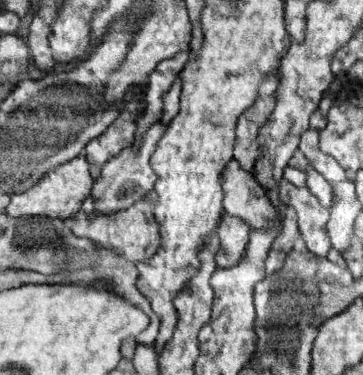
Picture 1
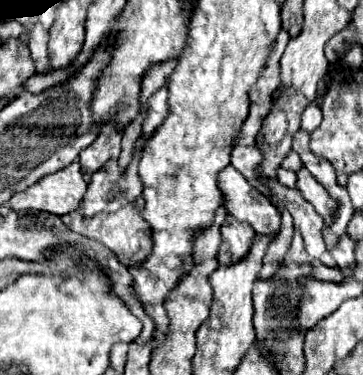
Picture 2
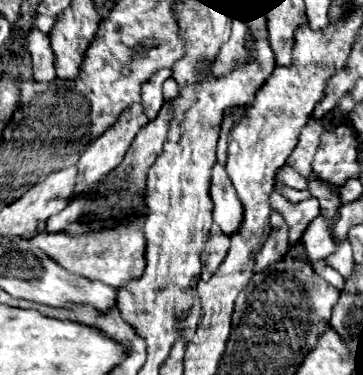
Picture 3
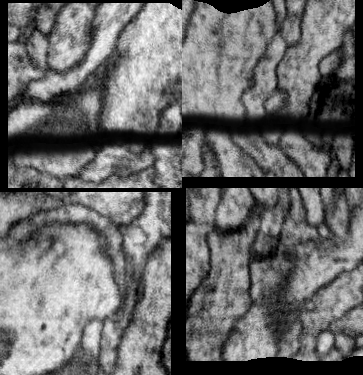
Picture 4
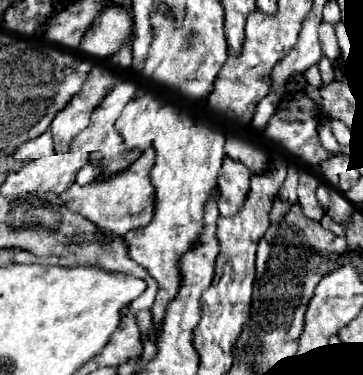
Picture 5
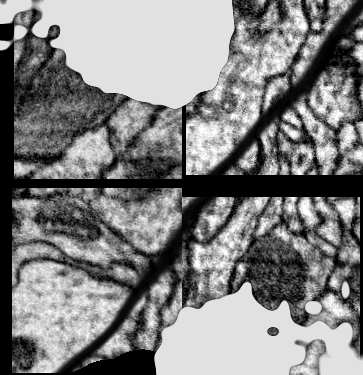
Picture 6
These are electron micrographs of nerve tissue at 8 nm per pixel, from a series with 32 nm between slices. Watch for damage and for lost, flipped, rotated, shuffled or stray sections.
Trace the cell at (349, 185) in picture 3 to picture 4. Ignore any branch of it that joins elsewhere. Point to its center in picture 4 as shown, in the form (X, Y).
(343, 144)

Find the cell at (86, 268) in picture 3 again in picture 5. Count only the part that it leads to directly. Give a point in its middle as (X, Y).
(123, 204)

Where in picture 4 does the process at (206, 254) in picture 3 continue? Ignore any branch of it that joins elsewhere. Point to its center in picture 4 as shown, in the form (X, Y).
(238, 202)

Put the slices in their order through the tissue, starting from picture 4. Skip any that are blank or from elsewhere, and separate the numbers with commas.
4, 2, 1, 5, 6, 3

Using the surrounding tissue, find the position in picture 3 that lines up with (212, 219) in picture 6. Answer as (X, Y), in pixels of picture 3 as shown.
(212, 260)

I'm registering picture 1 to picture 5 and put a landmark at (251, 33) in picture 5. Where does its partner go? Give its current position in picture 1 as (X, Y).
(312, 22)

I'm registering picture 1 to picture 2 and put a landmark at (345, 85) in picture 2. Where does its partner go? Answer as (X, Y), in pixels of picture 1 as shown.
(351, 94)

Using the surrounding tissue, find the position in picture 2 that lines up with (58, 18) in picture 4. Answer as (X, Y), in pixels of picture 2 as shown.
(55, 14)

